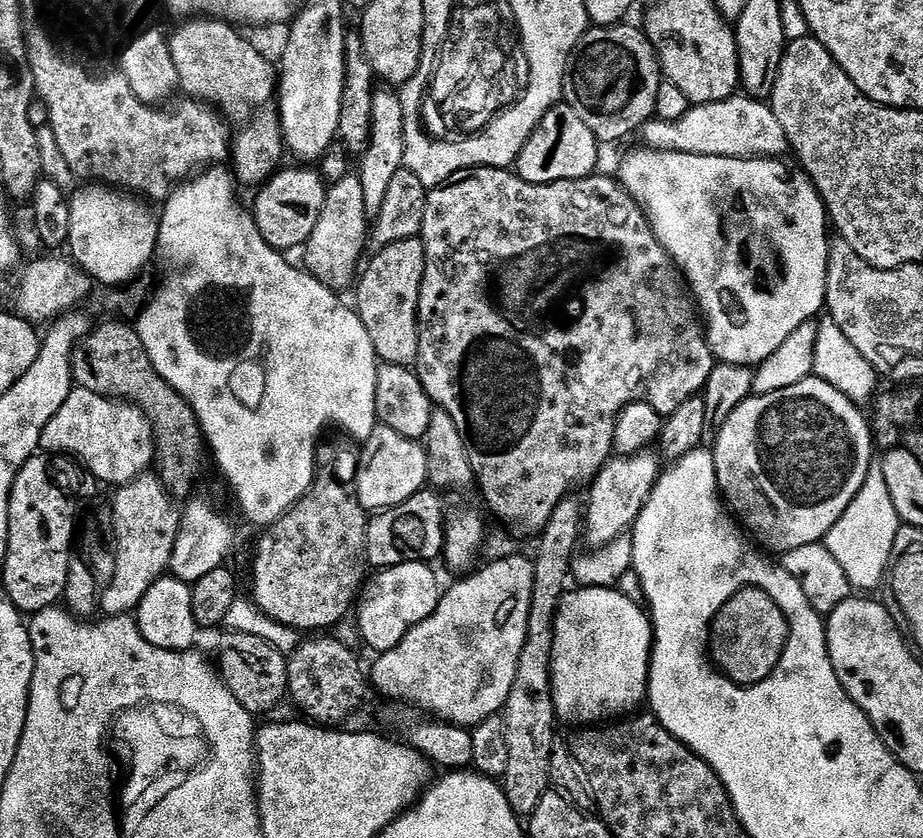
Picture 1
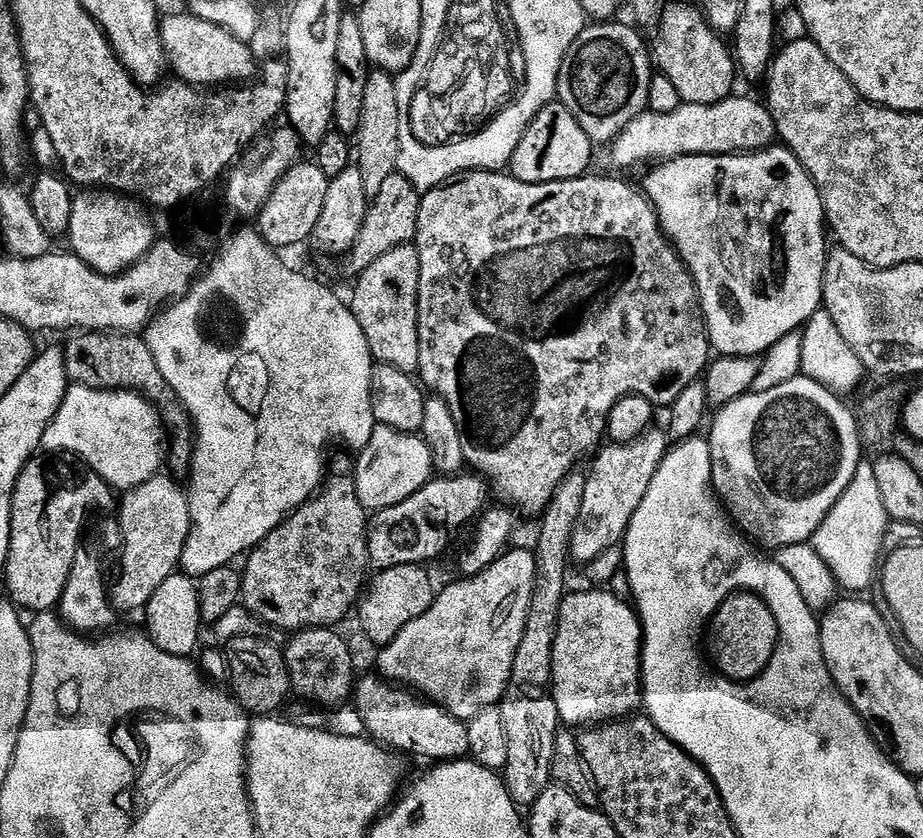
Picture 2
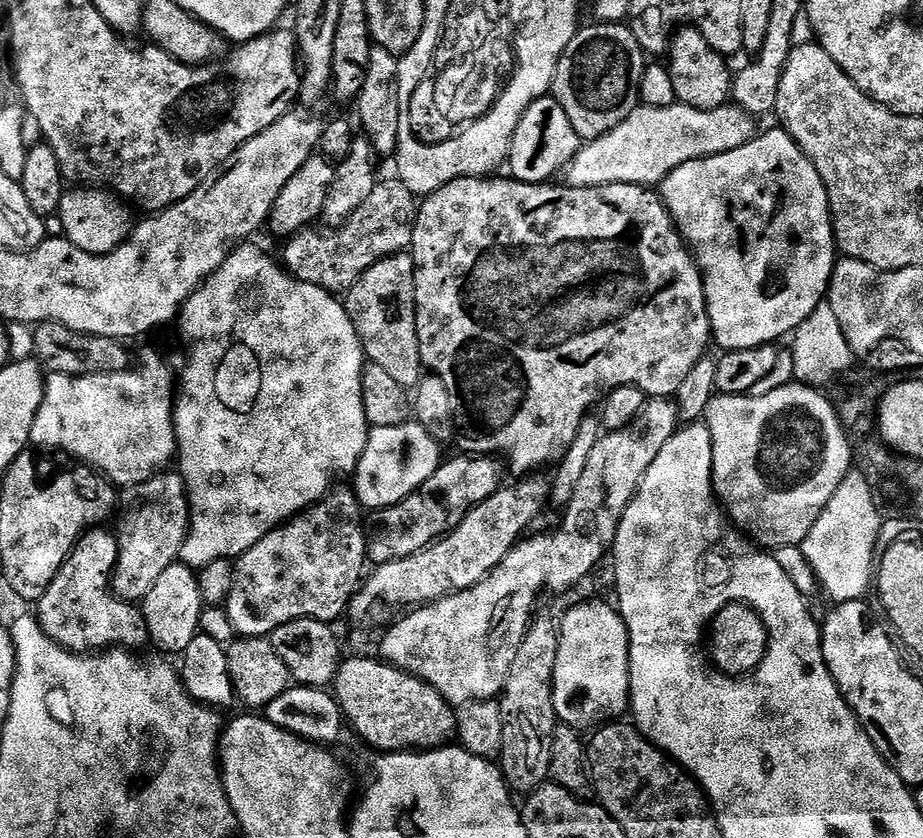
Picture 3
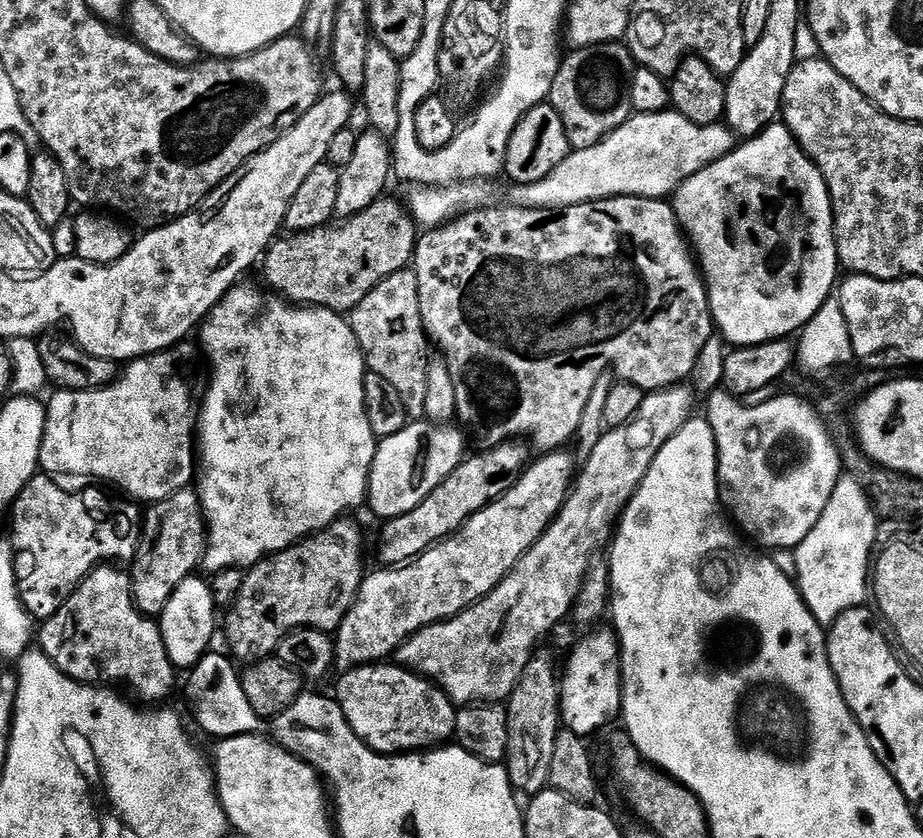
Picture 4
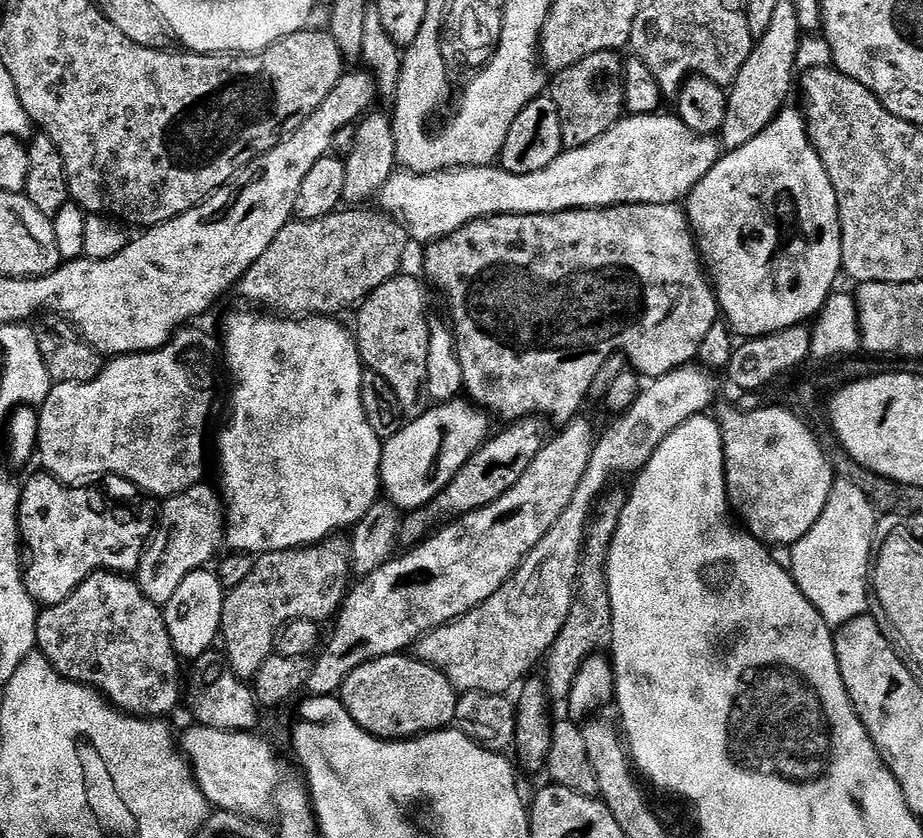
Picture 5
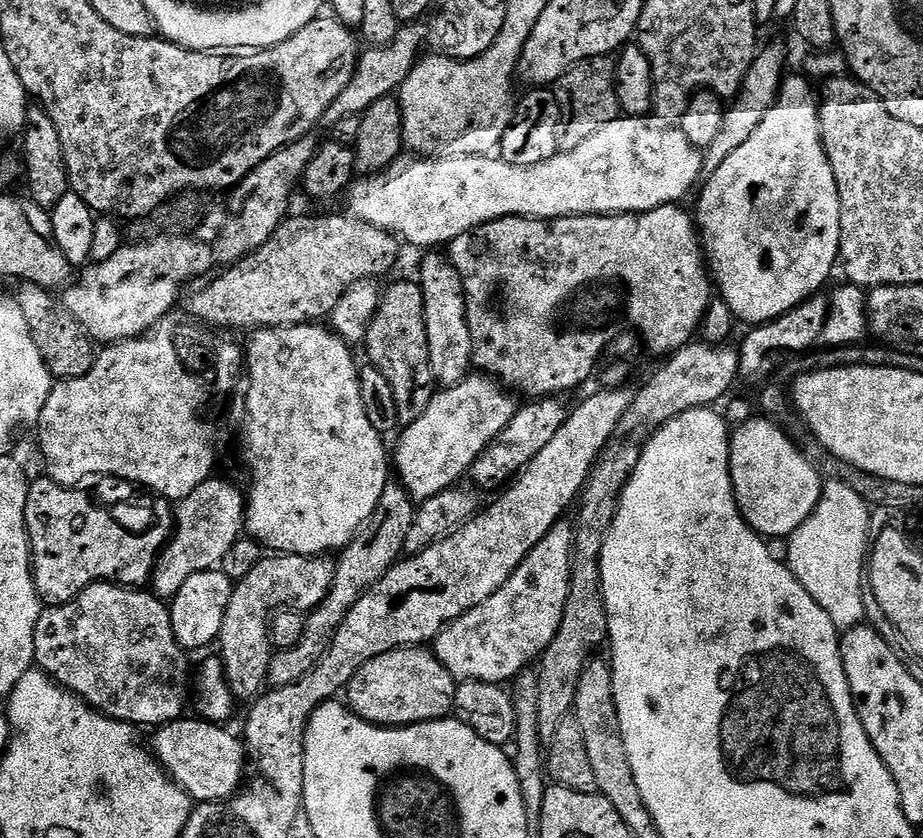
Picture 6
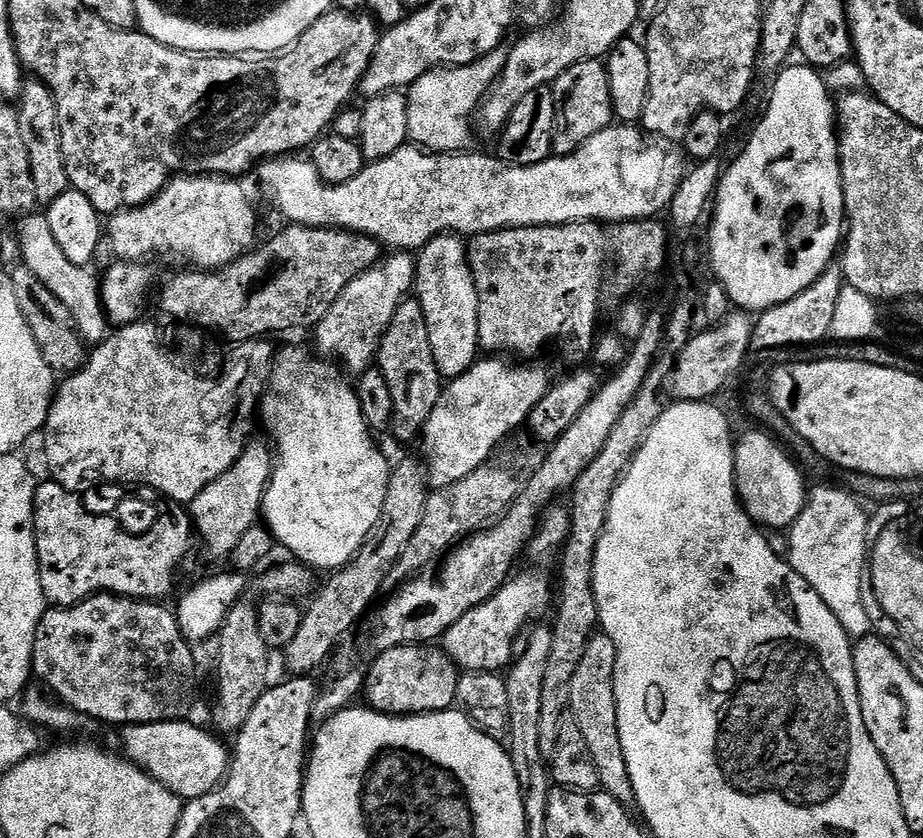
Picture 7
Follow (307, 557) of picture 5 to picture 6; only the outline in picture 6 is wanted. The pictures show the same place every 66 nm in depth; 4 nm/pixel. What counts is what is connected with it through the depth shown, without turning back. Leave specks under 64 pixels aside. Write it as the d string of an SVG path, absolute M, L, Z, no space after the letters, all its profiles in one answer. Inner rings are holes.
M268 554L250 570L250 574L246 574L246 578L235 581L222 618L218 657L224 664L225 678L237 701L255 701L268 684L268 667L274 651L268 626L273 615L285 610L307 614L317 608L326 598L335 573L336 565L327 555Z

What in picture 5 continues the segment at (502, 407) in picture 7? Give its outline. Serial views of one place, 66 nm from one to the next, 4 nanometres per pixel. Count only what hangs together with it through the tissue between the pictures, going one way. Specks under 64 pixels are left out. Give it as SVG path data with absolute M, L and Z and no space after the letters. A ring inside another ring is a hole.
M464 398L445 400L429 407L416 420L408 420L394 438L383 441L380 487L383 495L401 510L432 503L436 495L466 466L468 459L490 435L487 411Z

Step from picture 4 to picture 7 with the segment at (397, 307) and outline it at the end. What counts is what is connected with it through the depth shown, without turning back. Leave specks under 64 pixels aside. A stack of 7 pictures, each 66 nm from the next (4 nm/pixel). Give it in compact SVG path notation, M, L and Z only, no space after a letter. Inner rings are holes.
M405 298L400 303L390 326L384 331L384 337L380 339L380 347L377 351L375 363L380 373L386 378L386 386L390 386L390 398L394 398L394 414L390 432L401 443L411 445L411 440L421 435L430 418L434 414L434 406L438 406L438 398L442 391L442 377L438 366L434 362L434 350L430 350L430 330L426 330L426 314L422 314L420 301L415 298Z

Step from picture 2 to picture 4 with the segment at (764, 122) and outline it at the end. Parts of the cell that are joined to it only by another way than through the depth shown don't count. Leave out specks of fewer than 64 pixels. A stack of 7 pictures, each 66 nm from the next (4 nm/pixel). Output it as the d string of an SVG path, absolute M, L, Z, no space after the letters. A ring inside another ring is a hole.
M674 110L656 113L639 113L628 117L626 123L614 130L604 140L599 140L589 148L569 151L568 157L546 178L533 184L516 184L509 190L507 199L524 208L565 208L575 204L599 202L615 196L641 196L651 200L671 197L698 170L709 168L716 160L721 160L737 147L738 140L731 128L724 122L718 124L699 124L692 122Z

